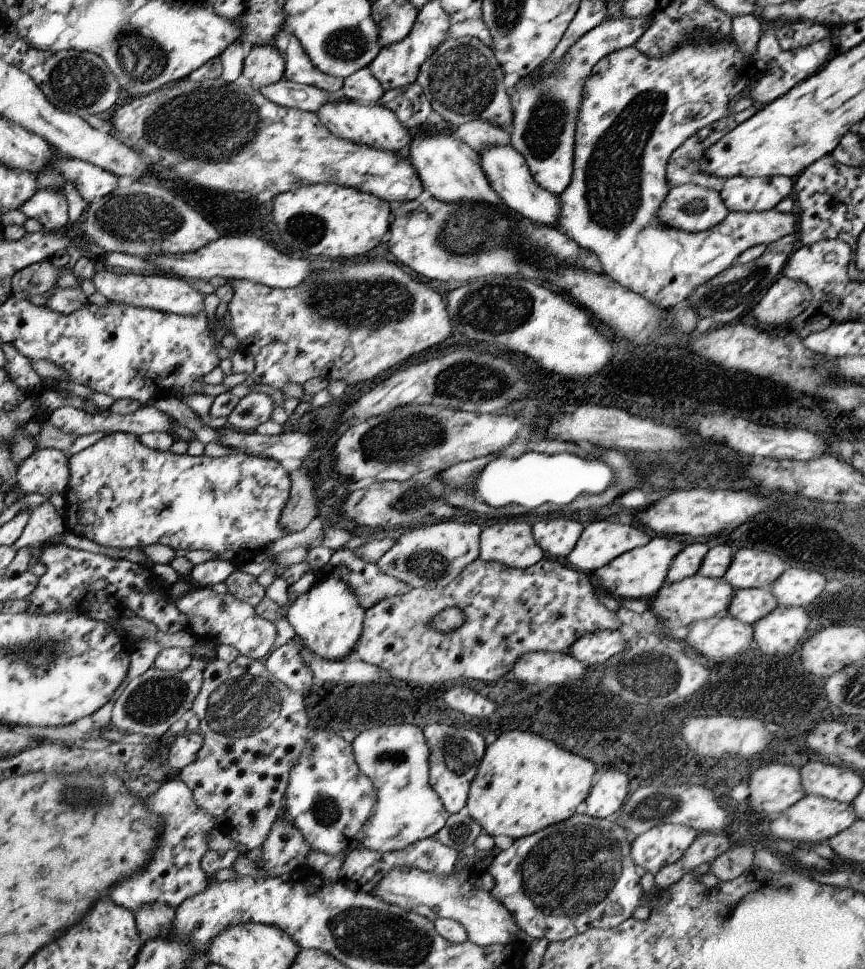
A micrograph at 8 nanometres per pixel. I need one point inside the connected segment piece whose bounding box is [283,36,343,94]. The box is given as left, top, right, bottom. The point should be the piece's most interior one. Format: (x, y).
(298, 68)

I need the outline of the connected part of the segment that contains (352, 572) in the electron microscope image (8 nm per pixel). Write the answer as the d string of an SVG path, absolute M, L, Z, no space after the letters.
M351 550L333 552L327 572L349 586L363 610L373 608L381 600L403 596L411 590L411 586L383 574L377 564L365 562Z

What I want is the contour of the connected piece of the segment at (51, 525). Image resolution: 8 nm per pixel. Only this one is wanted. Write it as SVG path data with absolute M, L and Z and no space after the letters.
M47 500L31 510L29 522L25 524L19 540L13 542L13 548L21 550L27 546L45 546L49 542L57 542L63 532L65 522Z

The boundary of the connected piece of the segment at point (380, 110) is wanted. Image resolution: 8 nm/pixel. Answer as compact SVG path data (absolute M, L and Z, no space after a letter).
M329 102L317 112L317 122L321 122L333 136L353 142L357 146L367 146L371 150L383 150L393 154L407 154L411 144L411 132L401 126L393 114L393 106L365 106L355 102Z

